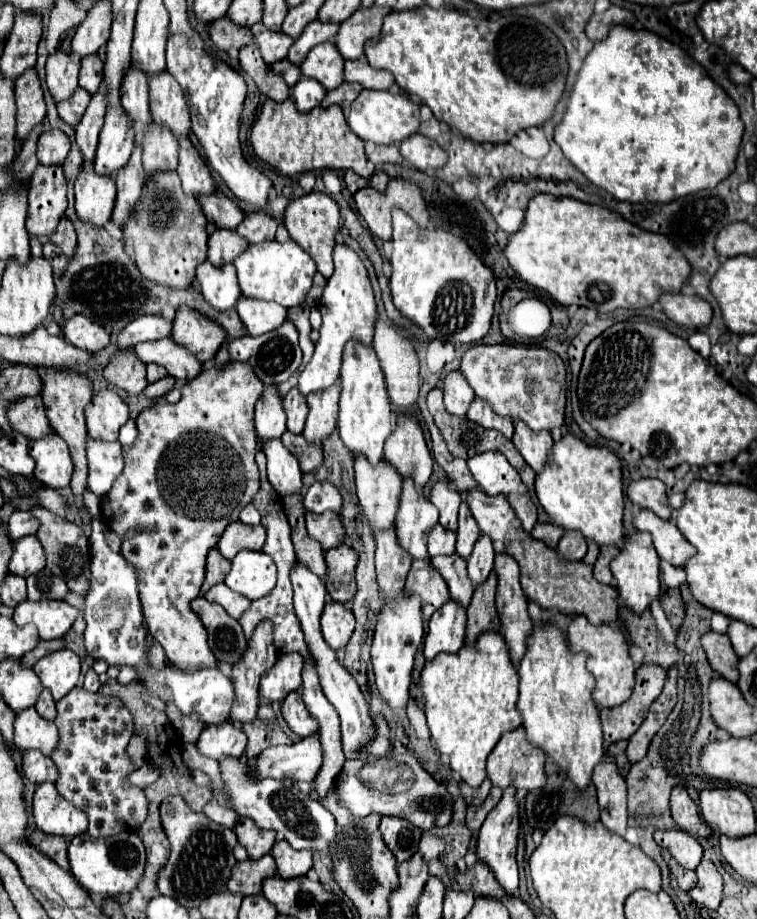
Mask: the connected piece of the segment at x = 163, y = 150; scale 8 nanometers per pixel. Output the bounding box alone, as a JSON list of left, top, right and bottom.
[143,124,179,174]

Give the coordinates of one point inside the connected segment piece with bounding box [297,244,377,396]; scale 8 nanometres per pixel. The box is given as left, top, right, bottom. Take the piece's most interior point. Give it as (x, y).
(348, 307)

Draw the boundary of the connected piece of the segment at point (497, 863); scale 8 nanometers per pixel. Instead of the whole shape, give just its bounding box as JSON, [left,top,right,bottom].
[477,788,519,896]

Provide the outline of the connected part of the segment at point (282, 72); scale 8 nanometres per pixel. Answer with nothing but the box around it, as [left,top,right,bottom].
[271,60,299,88]

